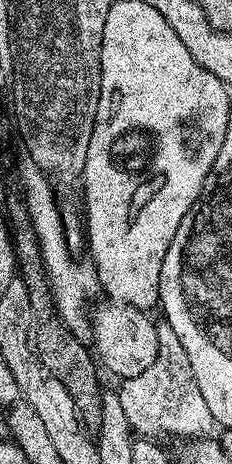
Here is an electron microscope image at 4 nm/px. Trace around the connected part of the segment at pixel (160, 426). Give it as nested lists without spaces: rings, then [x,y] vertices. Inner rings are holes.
[[[165,322],[157,326],[157,361],[145,369],[145,373],[137,373],[137,377],[122,380],[118,384],[121,410],[129,421],[132,431],[139,437],[159,437],[157,435],[191,435],[190,437],[207,437],[212,434],[211,427],[216,426],[213,413],[209,413],[209,405],[205,405],[205,396],[197,385],[197,377],[193,377],[193,365],[189,365],[189,353],[185,345],[181,345],[177,333]]]

